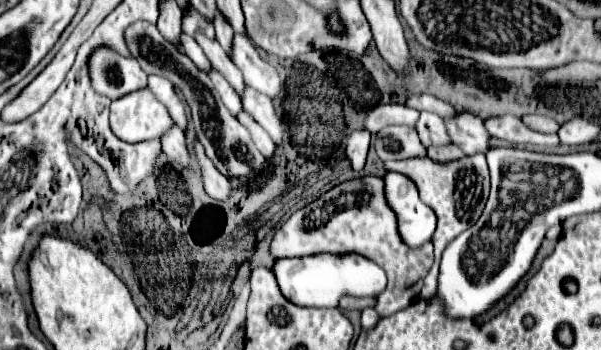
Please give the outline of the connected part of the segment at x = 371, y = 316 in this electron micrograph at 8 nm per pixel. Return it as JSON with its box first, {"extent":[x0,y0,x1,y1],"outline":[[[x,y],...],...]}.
{"extent":[361,307,379,331],"outline":[[[367,307],[367,309],[363,309],[363,317],[361,317],[361,329],[363,331],[367,331],[367,329],[371,329],[371,327],[375,327],[377,323],[379,323],[379,313],[375,311],[375,309],[371,309],[371,307]]]}

